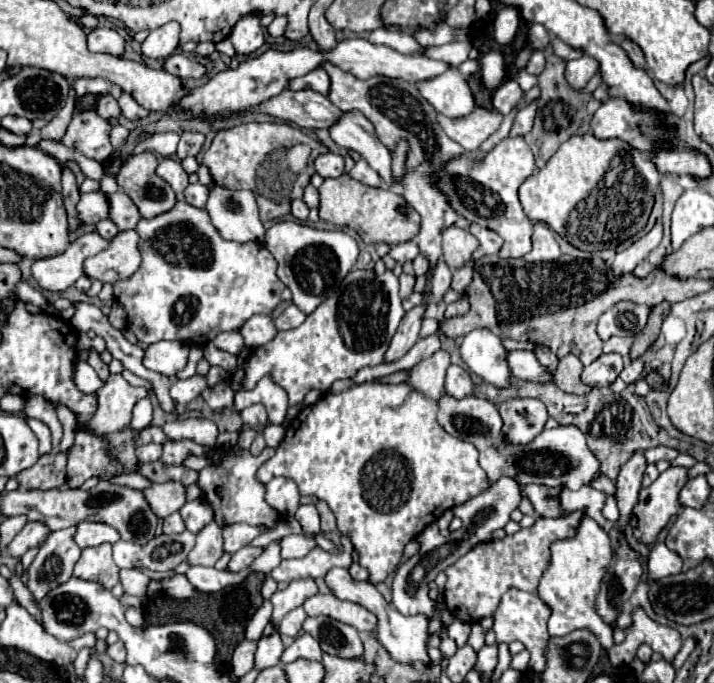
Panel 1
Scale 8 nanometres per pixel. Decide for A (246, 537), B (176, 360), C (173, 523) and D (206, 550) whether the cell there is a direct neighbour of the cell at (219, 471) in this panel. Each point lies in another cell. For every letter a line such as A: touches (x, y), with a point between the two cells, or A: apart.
A: touches (246, 523)
B: apart
C: apart
D: touches (217, 524)

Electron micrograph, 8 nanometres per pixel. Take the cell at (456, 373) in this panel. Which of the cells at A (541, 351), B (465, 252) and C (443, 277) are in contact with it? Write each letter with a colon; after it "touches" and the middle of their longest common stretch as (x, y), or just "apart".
A: apart
B: apart
C: apart

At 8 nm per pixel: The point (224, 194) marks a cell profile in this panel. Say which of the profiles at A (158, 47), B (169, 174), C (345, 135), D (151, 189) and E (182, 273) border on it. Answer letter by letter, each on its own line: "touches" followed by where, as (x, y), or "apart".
A: apart
B: apart
C: apart
D: apart
E: touches (222, 236)

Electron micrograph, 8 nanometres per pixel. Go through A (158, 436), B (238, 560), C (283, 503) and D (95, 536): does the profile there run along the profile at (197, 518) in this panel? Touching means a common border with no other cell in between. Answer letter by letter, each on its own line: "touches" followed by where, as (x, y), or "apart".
A: apart
B: apart
C: apart
D: apart

